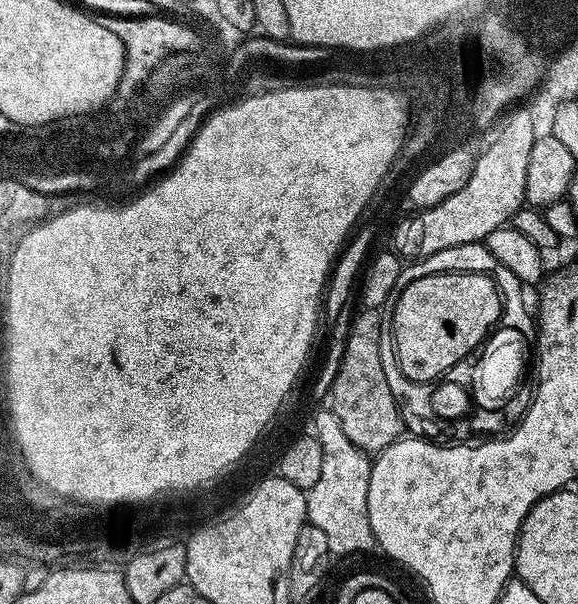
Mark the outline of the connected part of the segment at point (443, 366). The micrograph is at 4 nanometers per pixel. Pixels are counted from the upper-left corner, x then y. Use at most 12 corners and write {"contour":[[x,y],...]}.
{"contour":[[497,268],[405,282],[399,370],[434,383],[480,349]]}

